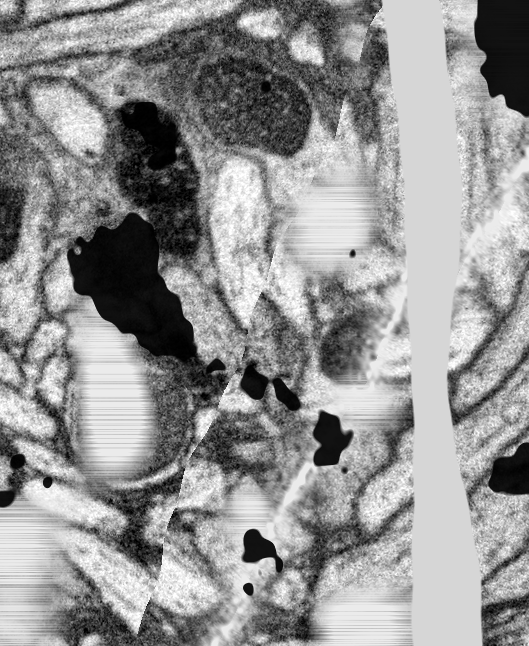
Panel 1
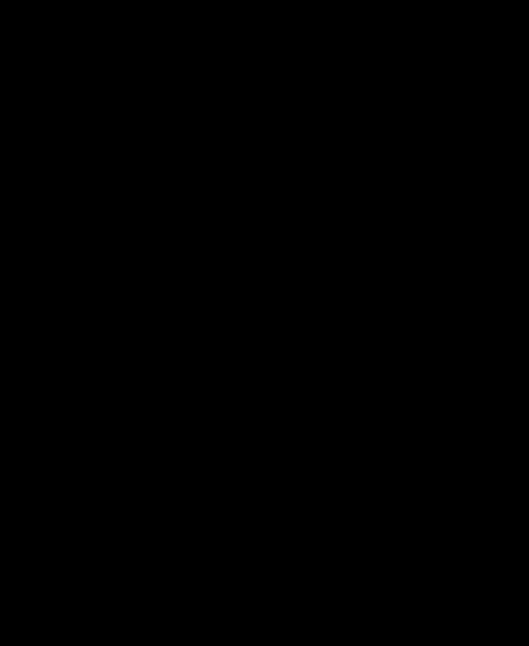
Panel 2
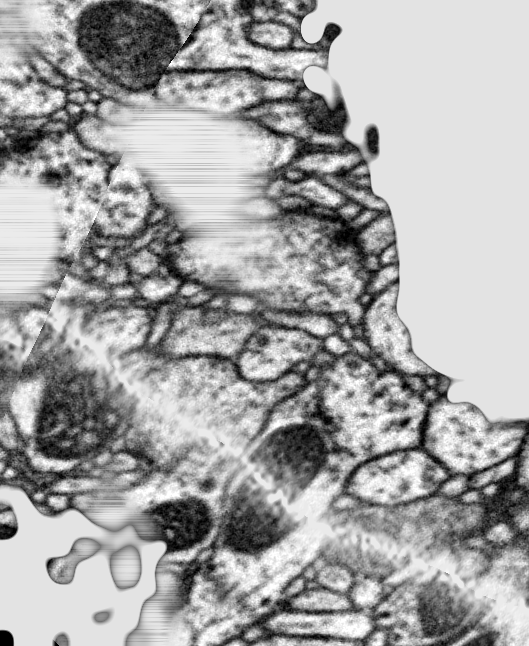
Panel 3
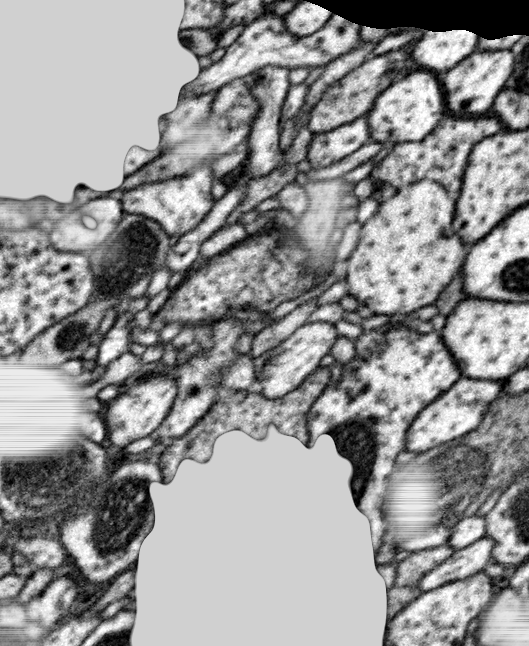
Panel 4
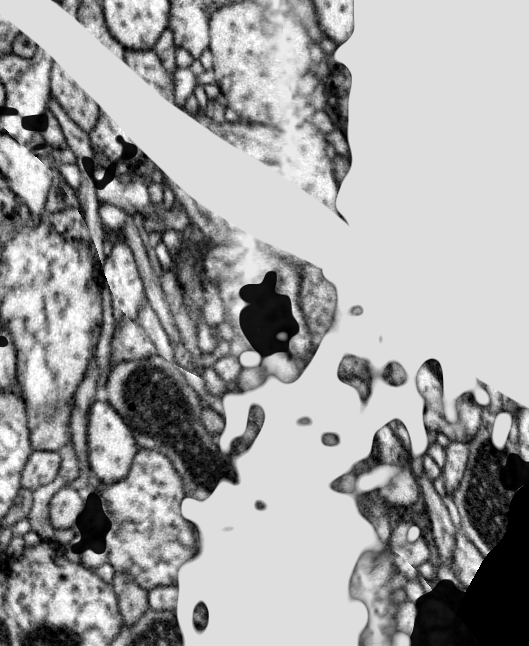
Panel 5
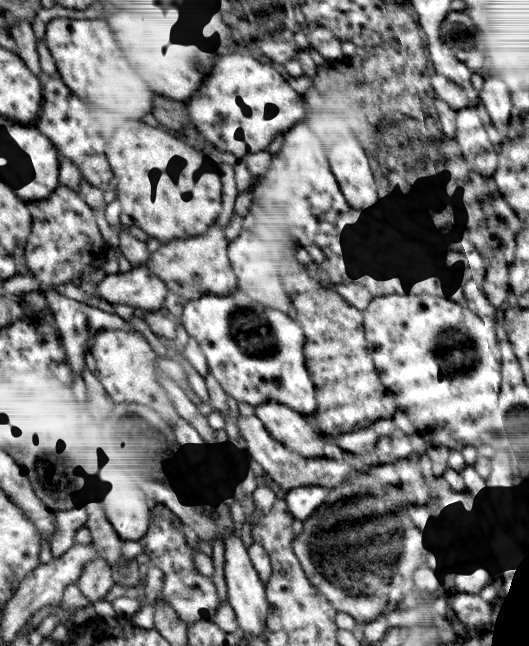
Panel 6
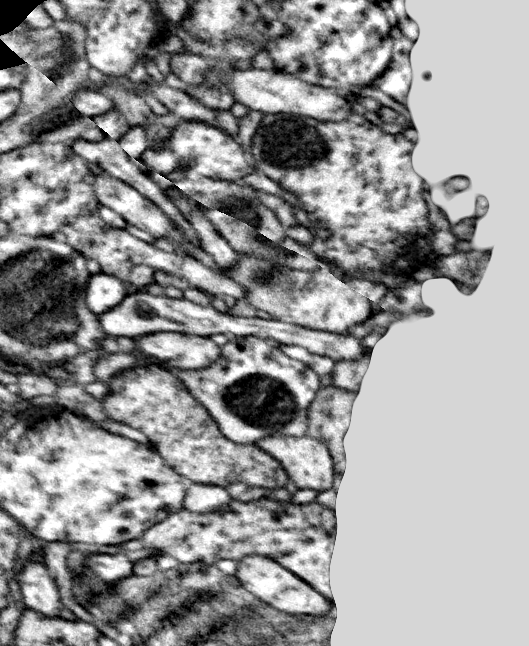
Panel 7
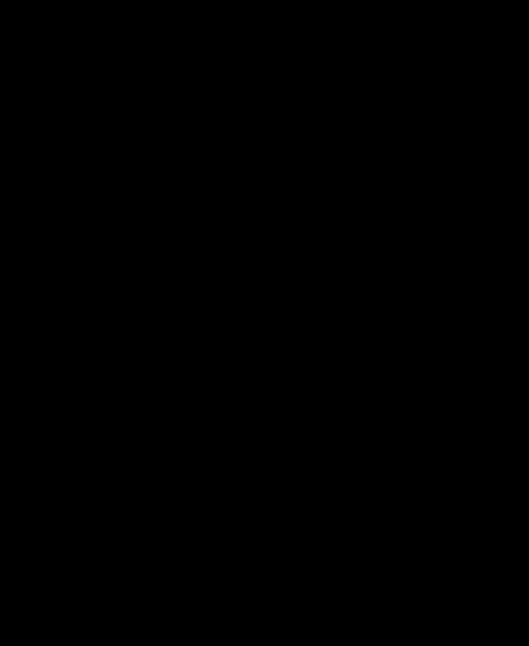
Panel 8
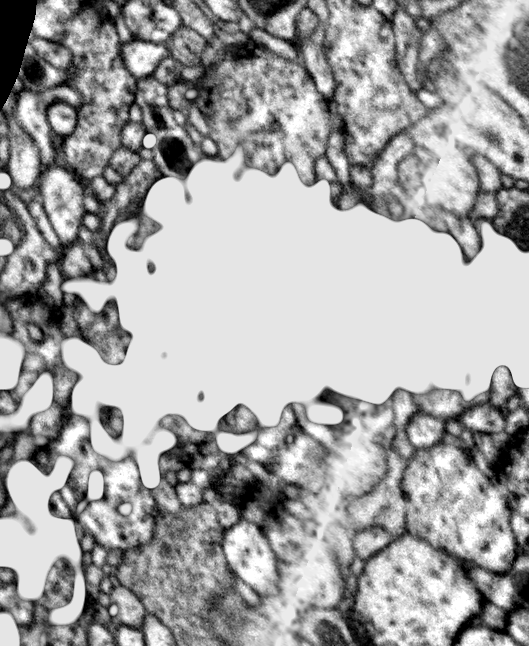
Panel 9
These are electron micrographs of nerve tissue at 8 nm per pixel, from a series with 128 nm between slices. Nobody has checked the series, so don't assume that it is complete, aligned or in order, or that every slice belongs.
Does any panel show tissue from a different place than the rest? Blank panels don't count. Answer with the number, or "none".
1

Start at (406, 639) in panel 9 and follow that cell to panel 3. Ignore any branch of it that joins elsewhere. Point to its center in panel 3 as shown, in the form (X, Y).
(467, 434)

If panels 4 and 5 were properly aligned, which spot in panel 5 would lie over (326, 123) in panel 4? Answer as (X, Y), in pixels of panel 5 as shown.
(94, 124)

